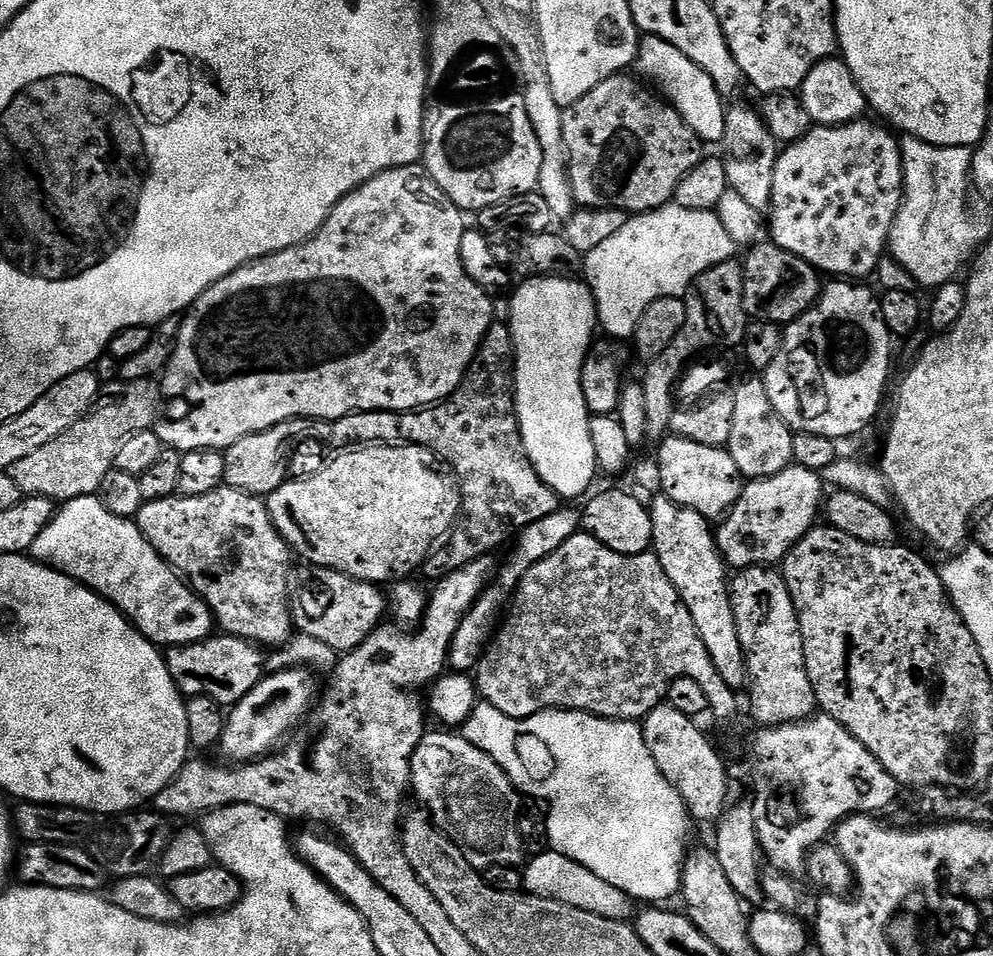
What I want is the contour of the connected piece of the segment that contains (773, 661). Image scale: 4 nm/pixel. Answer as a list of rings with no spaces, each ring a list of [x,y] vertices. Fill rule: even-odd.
[[[761,566],[758,568],[741,568],[731,577],[728,585],[730,593],[730,602],[734,610],[734,622],[738,626],[738,642],[742,642],[742,650],[744,651],[744,661],[746,662],[746,670],[748,671],[748,682],[746,685],[746,693],[748,692],[748,704],[746,700],[746,712],[757,720],[757,725],[765,728],[777,728],[779,724],[795,722],[797,720],[807,720],[817,711],[816,703],[816,686],[810,678],[810,674],[806,670],[806,654],[804,653],[804,643],[802,642],[802,630],[800,629],[800,613],[797,612],[794,602],[790,598],[790,590],[786,586],[783,575],[775,567]]]

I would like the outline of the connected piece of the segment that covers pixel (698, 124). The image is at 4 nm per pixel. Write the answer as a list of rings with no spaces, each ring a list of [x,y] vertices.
[[[645,35],[639,41],[635,63],[640,64],[639,75],[667,100],[674,110],[678,110],[686,126],[694,130],[700,141],[705,145],[719,145],[723,141],[726,130],[726,100],[720,95],[710,74],[706,74],[698,65],[690,62],[690,58],[686,58],[686,54],[678,50],[678,46],[670,46],[670,42],[657,36]]]

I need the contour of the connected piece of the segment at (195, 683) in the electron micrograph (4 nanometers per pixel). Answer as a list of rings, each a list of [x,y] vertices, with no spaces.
[[[213,634],[208,639],[193,644],[169,647],[166,659],[170,678],[174,678],[176,689],[185,697],[205,696],[214,698],[214,702],[219,704],[235,706],[264,679],[264,655],[265,649],[251,640],[227,634]]]

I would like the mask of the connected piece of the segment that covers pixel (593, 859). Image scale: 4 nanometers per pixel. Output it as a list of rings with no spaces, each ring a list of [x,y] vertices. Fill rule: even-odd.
[[[480,702],[462,725],[462,735],[494,758],[525,797],[552,800],[548,840],[555,851],[574,858],[586,870],[594,870],[598,878],[610,882],[610,886],[618,886],[633,901],[668,902],[664,900],[679,893],[680,869],[690,848],[688,807],[662,770],[658,770],[658,762],[654,762],[646,746],[644,729],[639,723],[604,720],[588,712],[563,710],[545,710],[526,720],[515,720],[502,714],[502,710]]]

